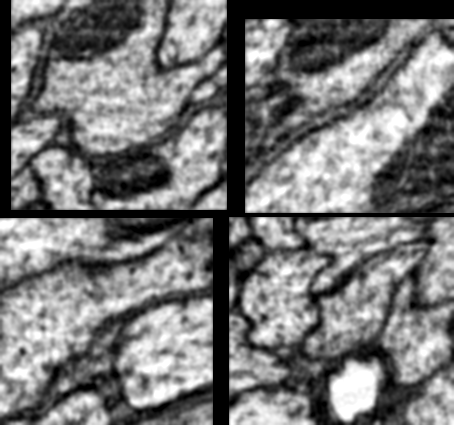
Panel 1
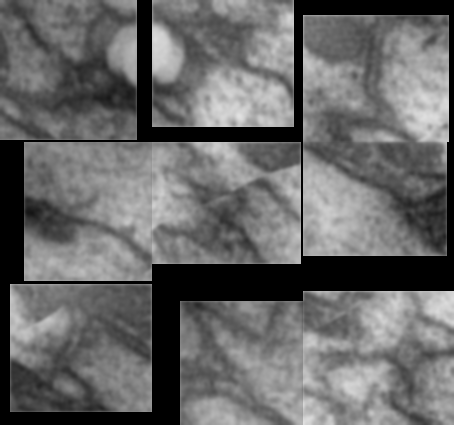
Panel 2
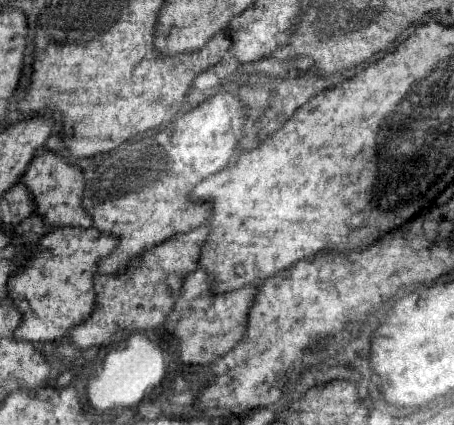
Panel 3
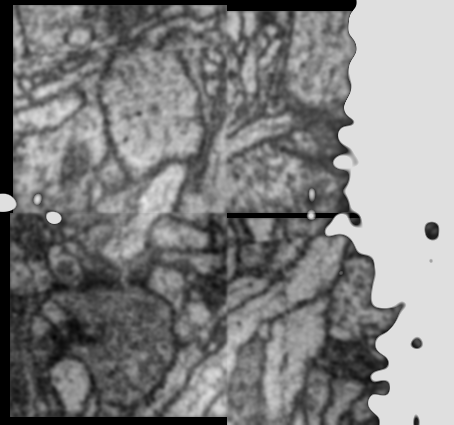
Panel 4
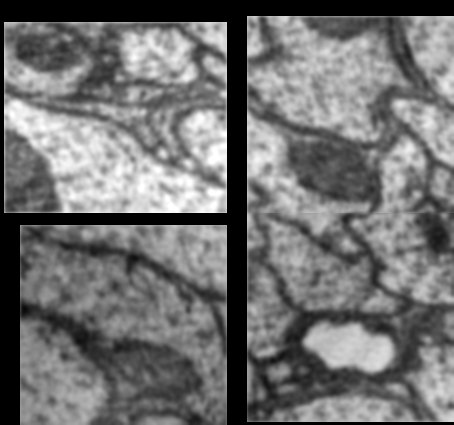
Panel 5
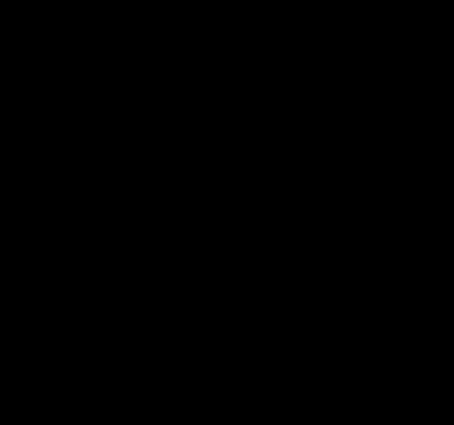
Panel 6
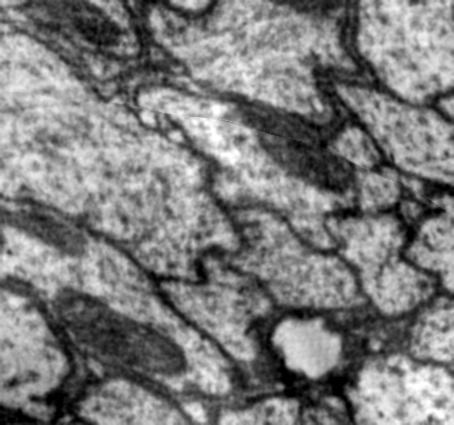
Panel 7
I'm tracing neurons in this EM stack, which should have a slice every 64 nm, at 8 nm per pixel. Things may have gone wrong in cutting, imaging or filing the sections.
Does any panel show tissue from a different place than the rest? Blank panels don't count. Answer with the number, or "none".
4

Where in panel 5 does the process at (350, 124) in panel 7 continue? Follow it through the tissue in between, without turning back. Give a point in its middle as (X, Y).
(402, 173)

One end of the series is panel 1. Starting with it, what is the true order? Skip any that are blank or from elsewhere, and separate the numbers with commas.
1, 3, 5, 2, 7

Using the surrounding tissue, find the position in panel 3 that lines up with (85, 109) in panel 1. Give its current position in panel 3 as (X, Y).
(65, 109)

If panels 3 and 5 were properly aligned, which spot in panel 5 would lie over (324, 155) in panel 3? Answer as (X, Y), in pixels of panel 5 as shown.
(118, 184)

